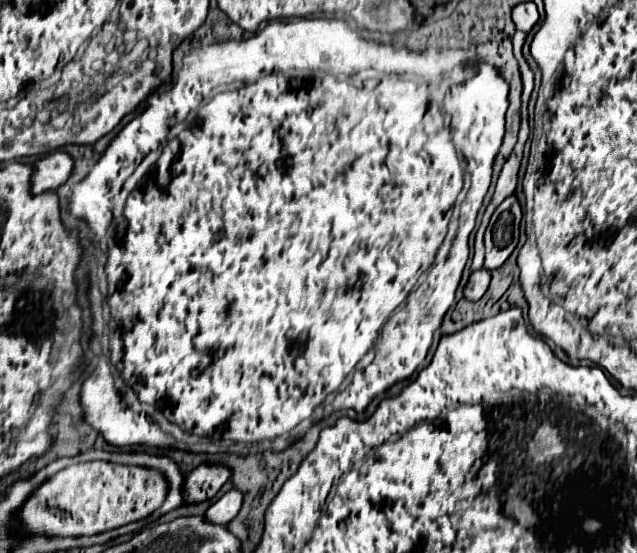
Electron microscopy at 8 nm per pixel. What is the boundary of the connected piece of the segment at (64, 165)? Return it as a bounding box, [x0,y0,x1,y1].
[33,151,75,195]

